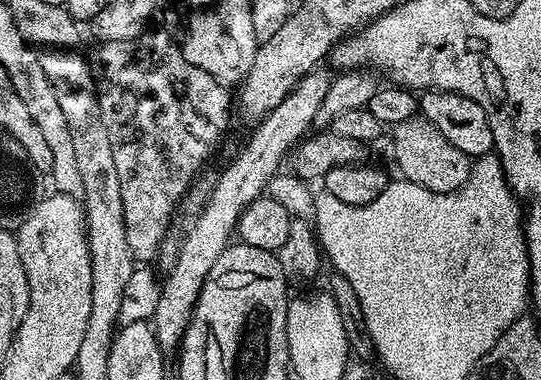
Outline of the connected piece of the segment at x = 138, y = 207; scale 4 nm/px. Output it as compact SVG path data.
M158 29L146 30L145 34L139 36L138 39L129 41L111 41L110 43L102 43L96 49L97 52L91 59L92 76L95 80L96 97L98 105L101 107L101 115L103 125L107 137L109 138L110 155L113 156L113 168L115 173L119 175L119 193L123 195L123 225L127 233L127 245L129 252L133 254L134 260L149 261L153 254L161 247L161 242L165 239L165 234L169 231L169 222L173 219L173 214L177 211L177 206L181 203L181 198L189 191L189 186L193 183L193 178L201 171L201 166L208 161L213 155L213 150L221 143L221 138L225 135L225 130L229 127L229 91L230 88L219 82L215 77L211 77L203 69L199 69L195 65L191 65L191 61L187 61L184 50L172 39L174 37L168 30Z

